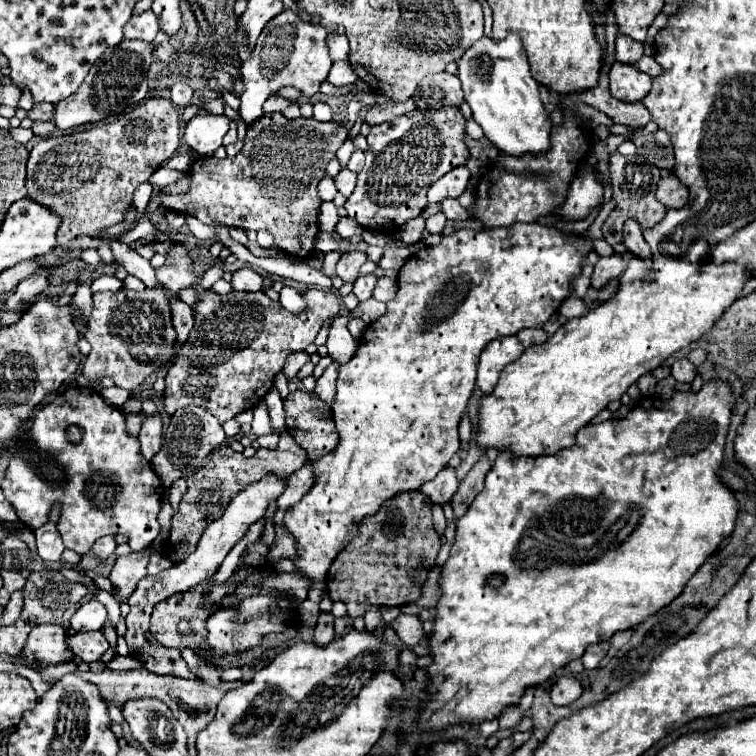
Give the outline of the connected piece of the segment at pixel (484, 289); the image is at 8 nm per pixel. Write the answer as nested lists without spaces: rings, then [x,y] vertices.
[[[513,223],[509,227],[483,229],[483,231],[457,229],[451,235],[443,237],[443,241],[439,245],[425,247],[419,253],[415,253],[413,257],[407,259],[407,263],[401,267],[399,277],[397,277],[399,291],[397,291],[395,299],[391,299],[387,303],[387,313],[367,327],[367,331],[359,339],[359,349],[353,355],[353,359],[339,367],[337,395],[335,395],[335,403],[333,403],[333,421],[335,421],[335,427],[339,431],[339,445],[337,445],[337,449],[327,453],[325,457],[313,461],[313,471],[315,471],[315,477],[317,477],[315,485],[305,493],[305,497],[297,505],[293,505],[285,511],[285,525],[299,543],[299,559],[295,561],[297,571],[295,573],[283,573],[283,571],[277,569],[275,577],[269,579],[269,591],[281,591],[281,589],[289,591],[289,599],[293,599],[293,603],[299,605],[307,597],[307,591],[309,591],[311,583],[325,579],[333,559],[357,535],[357,525],[365,515],[373,515],[381,507],[381,503],[391,499],[395,493],[419,489],[425,481],[431,481],[449,463],[453,453],[459,449],[457,427],[459,427],[461,417],[467,413],[467,403],[469,403],[469,397],[475,389],[479,353],[485,349],[485,345],[491,339],[499,339],[503,335],[517,335],[521,329],[527,329],[527,327],[543,327],[559,311],[559,305],[563,303],[563,299],[569,297],[571,283],[581,273],[583,263],[587,261],[587,255],[591,251],[593,251],[593,239],[589,239],[585,235],[565,233],[565,231],[559,231],[557,227],[545,227],[545,225],[539,225],[539,223]]]

